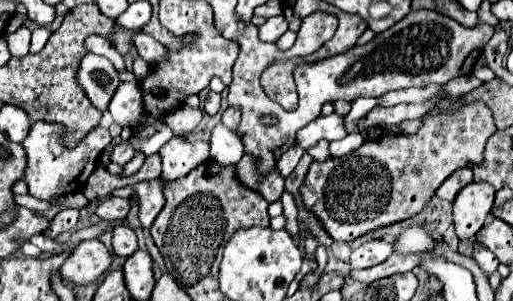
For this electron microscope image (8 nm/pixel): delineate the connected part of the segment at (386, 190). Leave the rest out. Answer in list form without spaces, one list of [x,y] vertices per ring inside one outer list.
[[[473,100],[463,104],[459,110],[439,112],[435,116],[425,118],[415,134],[383,134],[379,140],[363,142],[363,146],[359,146],[355,152],[343,158],[327,158],[325,162],[313,160],[305,176],[305,182],[299,188],[303,206],[319,218],[325,232],[335,242],[351,242],[377,228],[409,220],[425,208],[425,204],[431,200],[431,196],[447,176],[469,164],[483,164],[487,138],[495,130],[497,128],[491,110],[483,102]]]

